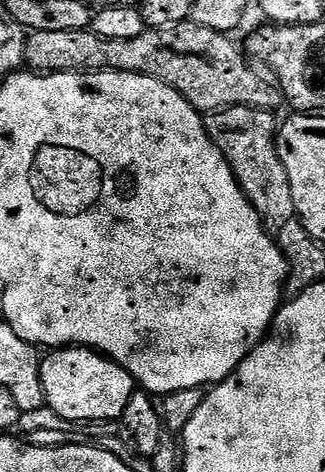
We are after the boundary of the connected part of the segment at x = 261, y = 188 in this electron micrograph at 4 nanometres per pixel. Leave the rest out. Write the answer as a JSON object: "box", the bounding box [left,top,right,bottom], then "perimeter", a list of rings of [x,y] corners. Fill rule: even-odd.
{"box":[204,107,295,231],"perimeter":[[[228,107],[207,113],[204,117],[206,133],[214,146],[224,155],[232,167],[238,185],[244,191],[248,203],[260,215],[265,229],[276,231],[284,223],[295,220],[292,203],[292,183],[288,183],[288,171],[280,163],[278,154],[278,130],[280,121],[271,110],[256,107]]]}

